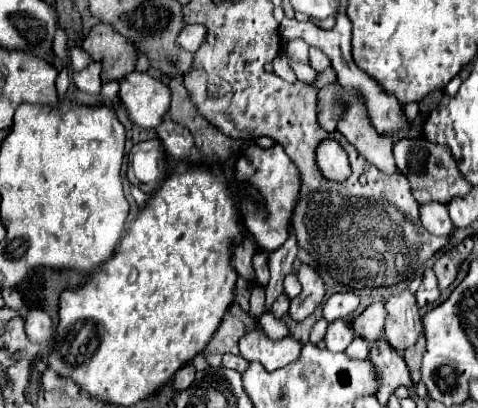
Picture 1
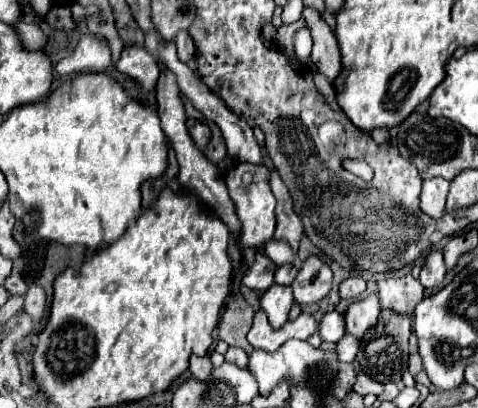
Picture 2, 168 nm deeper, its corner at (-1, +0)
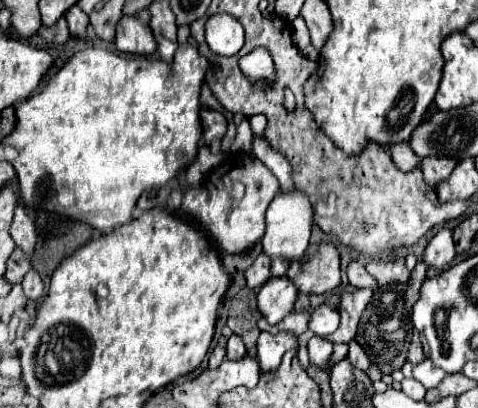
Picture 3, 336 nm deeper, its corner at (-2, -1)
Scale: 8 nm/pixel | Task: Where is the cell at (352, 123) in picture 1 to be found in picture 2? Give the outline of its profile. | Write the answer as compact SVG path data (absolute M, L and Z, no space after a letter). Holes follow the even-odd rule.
M305 6L302 17L306 21L306 26L312 30L312 38L314 38L312 62L332 82L342 68L336 36L332 32L332 28L328 26L328 22L315 9Z

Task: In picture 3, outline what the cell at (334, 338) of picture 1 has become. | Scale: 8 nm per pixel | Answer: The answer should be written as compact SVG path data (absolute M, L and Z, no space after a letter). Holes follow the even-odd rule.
M321 305L311 313L311 323L309 329L315 335L331 335L335 333L335 329L339 327L339 313L335 309L331 309L329 305Z

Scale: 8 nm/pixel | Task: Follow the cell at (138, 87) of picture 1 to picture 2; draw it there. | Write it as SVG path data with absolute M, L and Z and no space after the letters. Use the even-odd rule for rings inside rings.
M124 46L120 60L116 62L116 68L122 74L132 76L146 92L154 90L156 80L160 76L158 60L150 52L146 52L146 48L138 48L138 46Z

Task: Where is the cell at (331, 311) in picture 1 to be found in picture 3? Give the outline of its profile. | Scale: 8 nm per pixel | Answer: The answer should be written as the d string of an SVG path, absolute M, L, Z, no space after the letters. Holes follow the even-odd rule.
M353 261L349 263L347 267L347 277L349 277L349 283L357 289L363 289L363 287L371 287L375 289L375 279L371 279L371 275L367 275L365 267L359 263L359 261Z

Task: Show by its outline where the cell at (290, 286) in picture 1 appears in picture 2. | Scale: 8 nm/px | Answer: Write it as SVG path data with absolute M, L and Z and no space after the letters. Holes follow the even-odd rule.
M288 264L286 266L278 266L278 270L274 274L274 282L282 284L282 286L290 286L292 280L296 278L296 274L298 274L298 270L294 266L288 266Z

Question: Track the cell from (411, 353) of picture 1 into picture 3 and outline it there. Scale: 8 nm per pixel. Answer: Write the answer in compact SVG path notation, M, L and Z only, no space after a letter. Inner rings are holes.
M415 331L413 333L413 341L411 341L411 347L409 347L409 361L413 365L419 365L423 361L423 349L421 349L421 343L419 343L419 333Z

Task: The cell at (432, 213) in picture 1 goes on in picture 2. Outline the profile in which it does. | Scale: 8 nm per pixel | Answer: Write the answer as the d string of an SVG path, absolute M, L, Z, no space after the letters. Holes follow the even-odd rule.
M430 178L430 180L424 180L422 182L422 212L432 216L432 218L440 218L446 210L444 210L444 204L446 204L446 196L448 196L448 186L450 182L442 180L442 178Z

